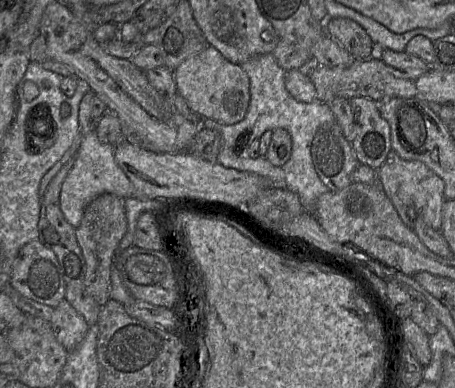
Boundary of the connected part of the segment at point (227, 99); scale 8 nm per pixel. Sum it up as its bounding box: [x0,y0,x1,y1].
[173,45,250,125]

